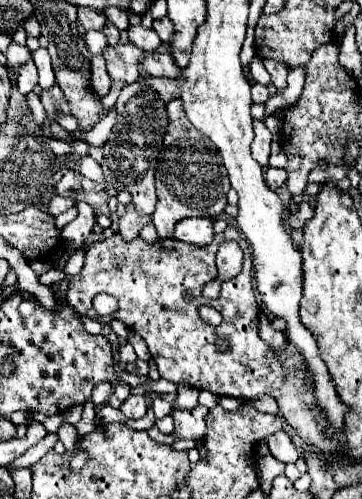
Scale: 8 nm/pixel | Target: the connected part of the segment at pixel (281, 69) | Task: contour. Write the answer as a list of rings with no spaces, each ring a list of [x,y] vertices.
[[[265,61],[265,69],[269,71],[271,79],[273,79],[273,85],[277,89],[283,89],[287,87],[287,73],[289,73],[289,67],[285,63],[279,63],[279,61]]]

